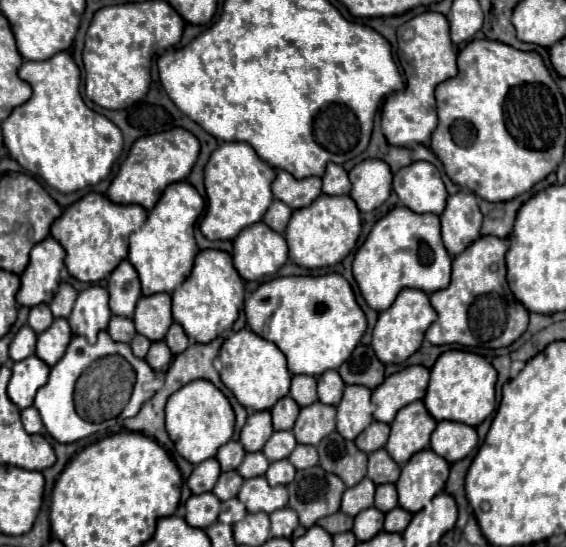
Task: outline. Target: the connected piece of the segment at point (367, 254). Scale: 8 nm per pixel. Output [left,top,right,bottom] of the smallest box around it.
[354,206,452,312]

